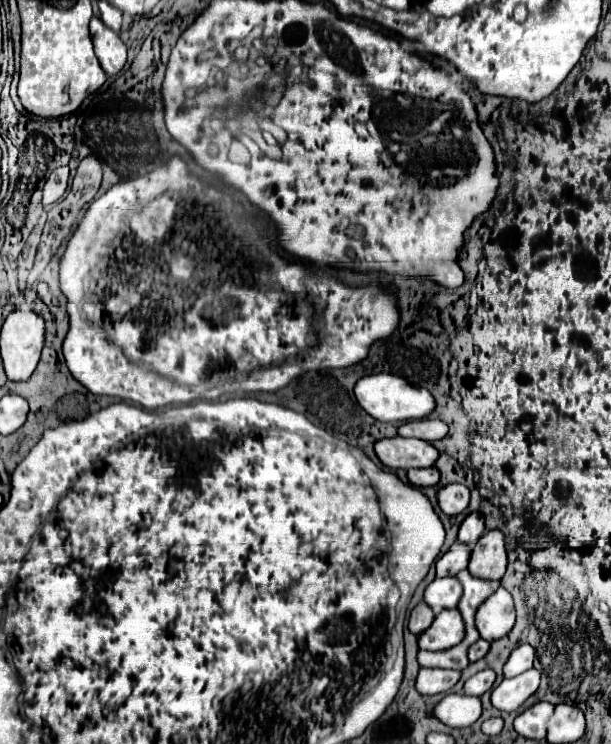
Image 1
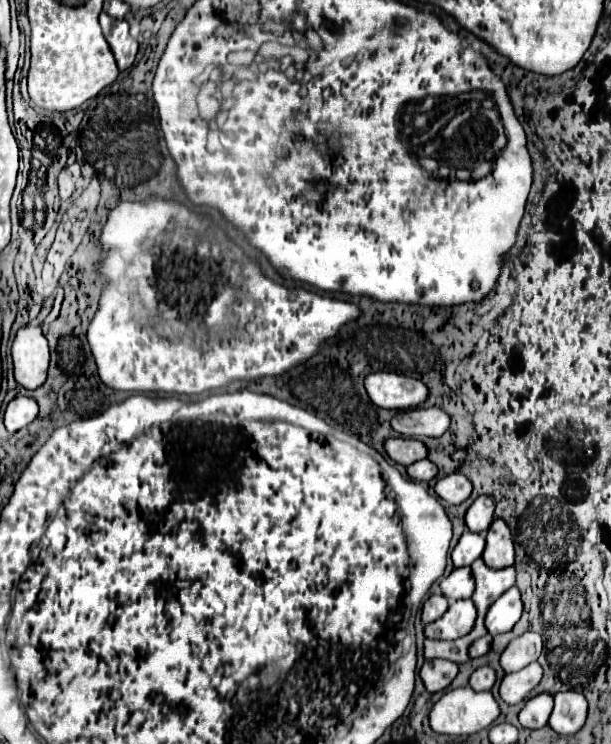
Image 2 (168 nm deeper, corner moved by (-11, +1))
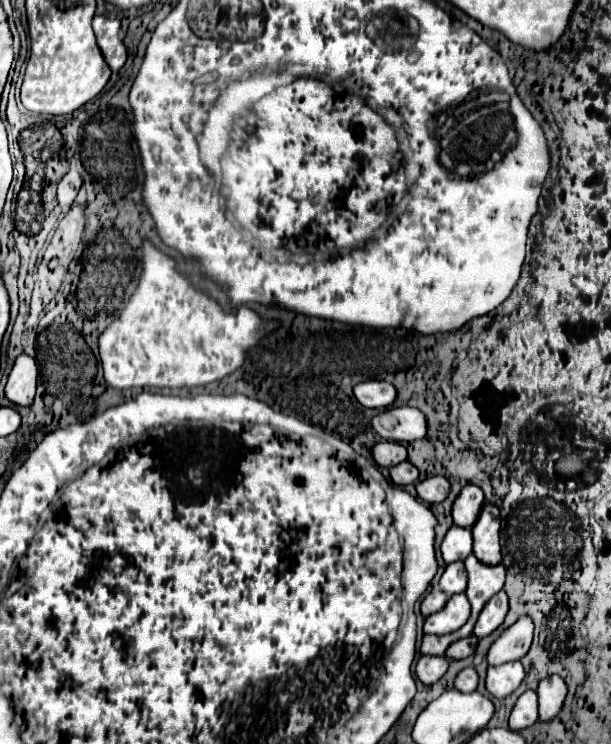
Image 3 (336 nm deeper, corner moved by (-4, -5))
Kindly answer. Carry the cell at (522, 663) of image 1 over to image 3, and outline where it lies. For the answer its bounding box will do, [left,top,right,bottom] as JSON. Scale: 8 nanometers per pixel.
[488,616,534,666]

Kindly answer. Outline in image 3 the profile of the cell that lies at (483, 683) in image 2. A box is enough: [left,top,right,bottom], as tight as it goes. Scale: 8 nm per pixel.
[454,668,478,692]

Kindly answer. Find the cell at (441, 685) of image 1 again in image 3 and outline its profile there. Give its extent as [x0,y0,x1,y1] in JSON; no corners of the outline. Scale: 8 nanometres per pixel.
[416,656,448,686]

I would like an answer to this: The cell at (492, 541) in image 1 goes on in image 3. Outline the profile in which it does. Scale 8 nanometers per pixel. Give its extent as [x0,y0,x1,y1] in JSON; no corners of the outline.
[472,504,502,566]

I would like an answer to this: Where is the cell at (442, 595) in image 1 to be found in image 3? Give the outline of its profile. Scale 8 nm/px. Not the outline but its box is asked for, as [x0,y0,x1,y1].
[440,562,466,596]

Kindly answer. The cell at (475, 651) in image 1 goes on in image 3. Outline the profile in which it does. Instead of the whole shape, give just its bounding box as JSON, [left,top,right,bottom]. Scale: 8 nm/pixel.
[446,636,478,660]

